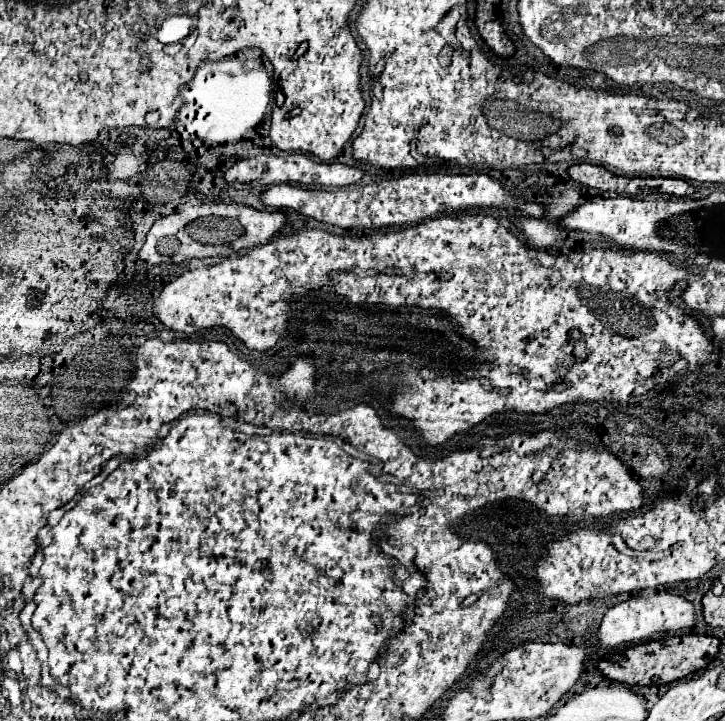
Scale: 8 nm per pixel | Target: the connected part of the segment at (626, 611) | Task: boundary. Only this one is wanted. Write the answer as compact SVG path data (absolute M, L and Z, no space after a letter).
M654 593L652 597L632 597L628 601L614 605L612 609L608 609L608 613L604 615L600 629L598 629L598 639L600 639L598 647L612 649L622 643L628 643L628 645L644 643L650 639L658 639L664 631L666 631L666 635L670 635L672 631L678 631L678 629L690 629L694 625L694 621L696 621L696 617L694 617L692 603L688 603L680 595Z

